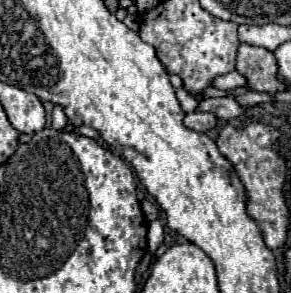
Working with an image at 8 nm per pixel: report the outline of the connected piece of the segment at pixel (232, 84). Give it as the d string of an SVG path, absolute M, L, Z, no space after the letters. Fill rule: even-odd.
M232 71L232 73L226 73L226 75L216 77L216 79L214 79L214 87L218 87L218 89L228 89L228 91L242 89L242 87L244 87L244 77L240 77L240 73Z

